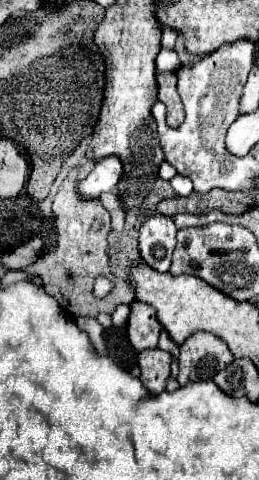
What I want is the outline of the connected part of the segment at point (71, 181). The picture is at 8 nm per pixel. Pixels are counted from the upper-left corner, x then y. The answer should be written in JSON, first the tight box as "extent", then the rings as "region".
{"extent":[26,169,134,317],"region":[[[72,169],[70,175],[64,179],[62,187],[58,187],[52,203],[52,213],[56,219],[58,239],[56,247],[50,251],[44,251],[42,257],[28,267],[26,271],[40,275],[44,285],[50,285],[50,295],[58,299],[64,311],[68,311],[74,317],[96,317],[98,313],[112,313],[116,305],[120,303],[132,303],[134,291],[130,295],[106,295],[96,297],[94,295],[94,281],[100,275],[108,275],[108,233],[110,233],[110,213],[102,207],[98,199],[78,199],[78,169]]]}

